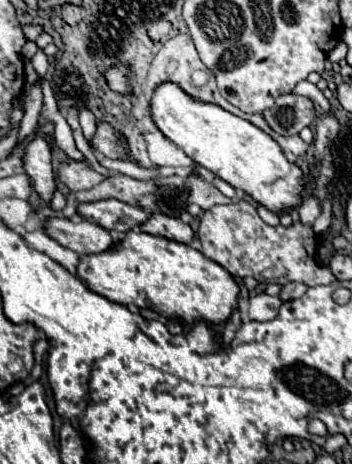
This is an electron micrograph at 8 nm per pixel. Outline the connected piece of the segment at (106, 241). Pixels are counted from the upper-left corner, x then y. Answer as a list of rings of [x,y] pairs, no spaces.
[[[50,219],[46,223],[46,233],[60,245],[76,251],[78,255],[104,253],[112,249],[118,241],[106,229],[100,229],[96,223],[86,221],[68,221],[68,219]]]

